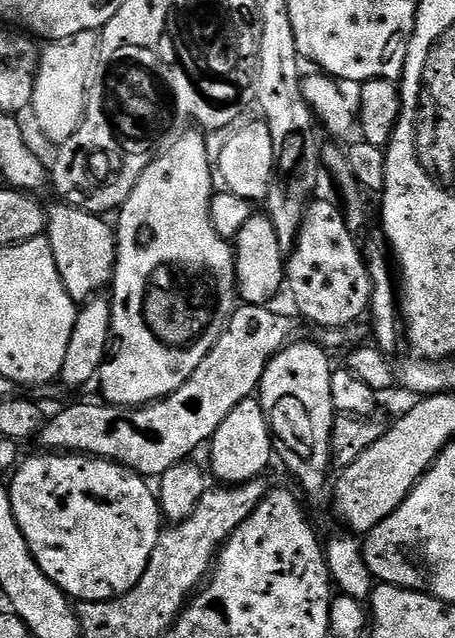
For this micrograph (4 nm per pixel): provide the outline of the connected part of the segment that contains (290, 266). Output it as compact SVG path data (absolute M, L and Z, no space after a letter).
M311 201L302 218L298 241L285 263L285 281L298 310L318 328L350 328L370 309L370 281L366 261L358 251L354 231L348 228L345 213L330 202Z

